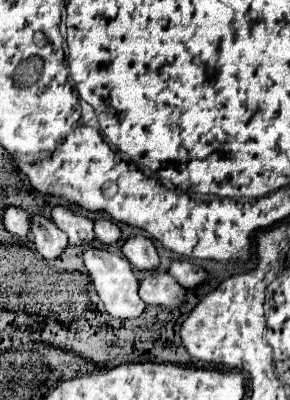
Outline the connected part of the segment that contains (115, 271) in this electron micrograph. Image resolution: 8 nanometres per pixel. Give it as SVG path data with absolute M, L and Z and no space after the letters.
M87 248L83 252L83 260L85 260L85 268L87 268L89 278L95 284L95 290L97 290L99 298L105 304L105 310L113 318L137 318L137 316L143 314L147 304L137 294L139 280L135 278L135 274L131 270L131 264L123 256L113 254L109 250L101 250L101 248L99 250L97 248Z

